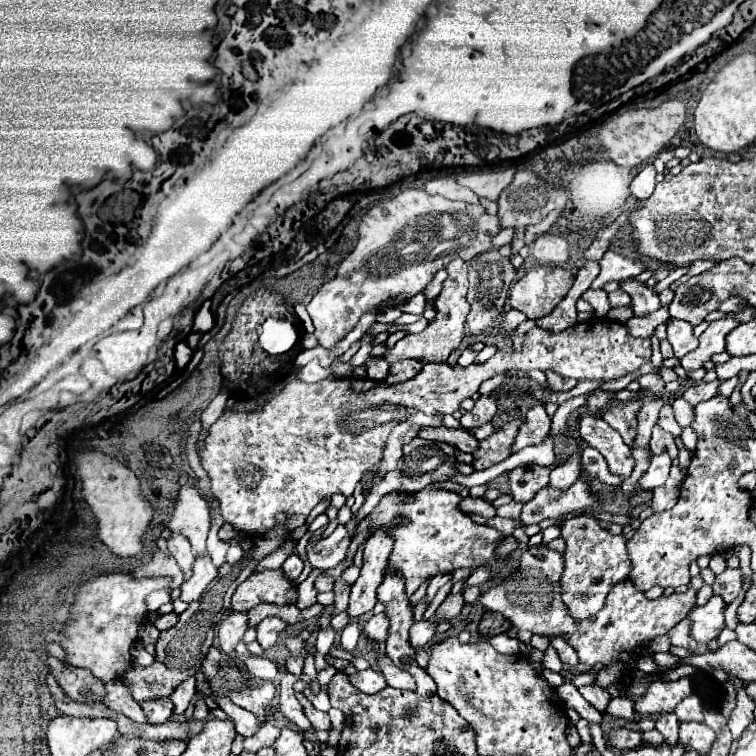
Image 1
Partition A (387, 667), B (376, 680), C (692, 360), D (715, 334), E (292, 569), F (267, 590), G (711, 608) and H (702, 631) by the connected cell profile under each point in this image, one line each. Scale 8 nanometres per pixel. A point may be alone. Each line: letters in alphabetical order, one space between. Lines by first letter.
A
B
C D
E
F
G H

